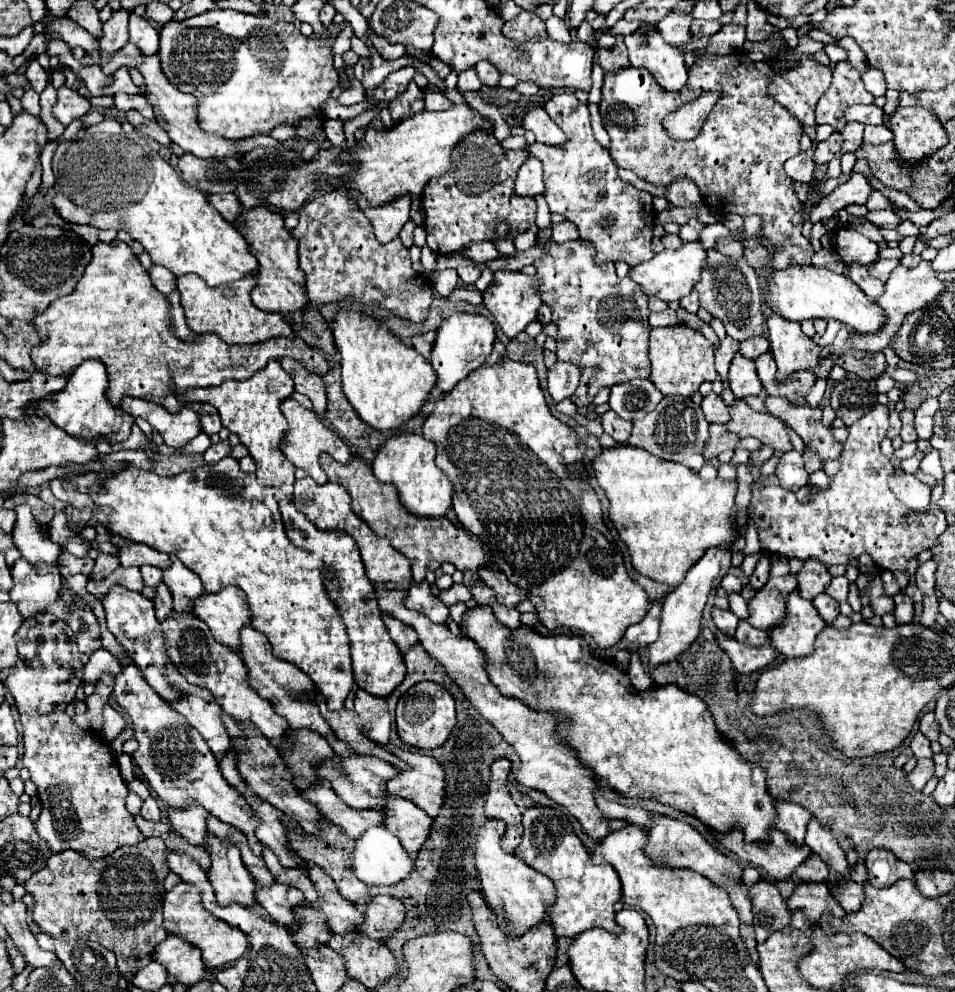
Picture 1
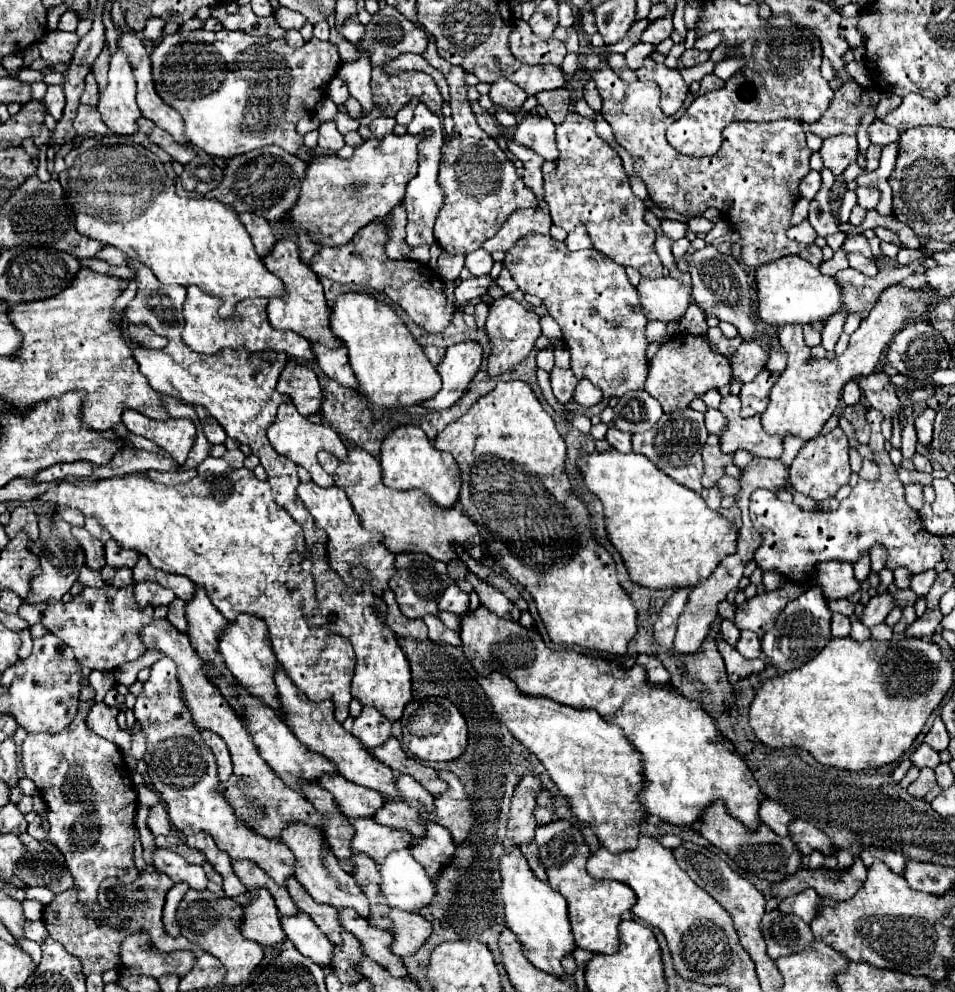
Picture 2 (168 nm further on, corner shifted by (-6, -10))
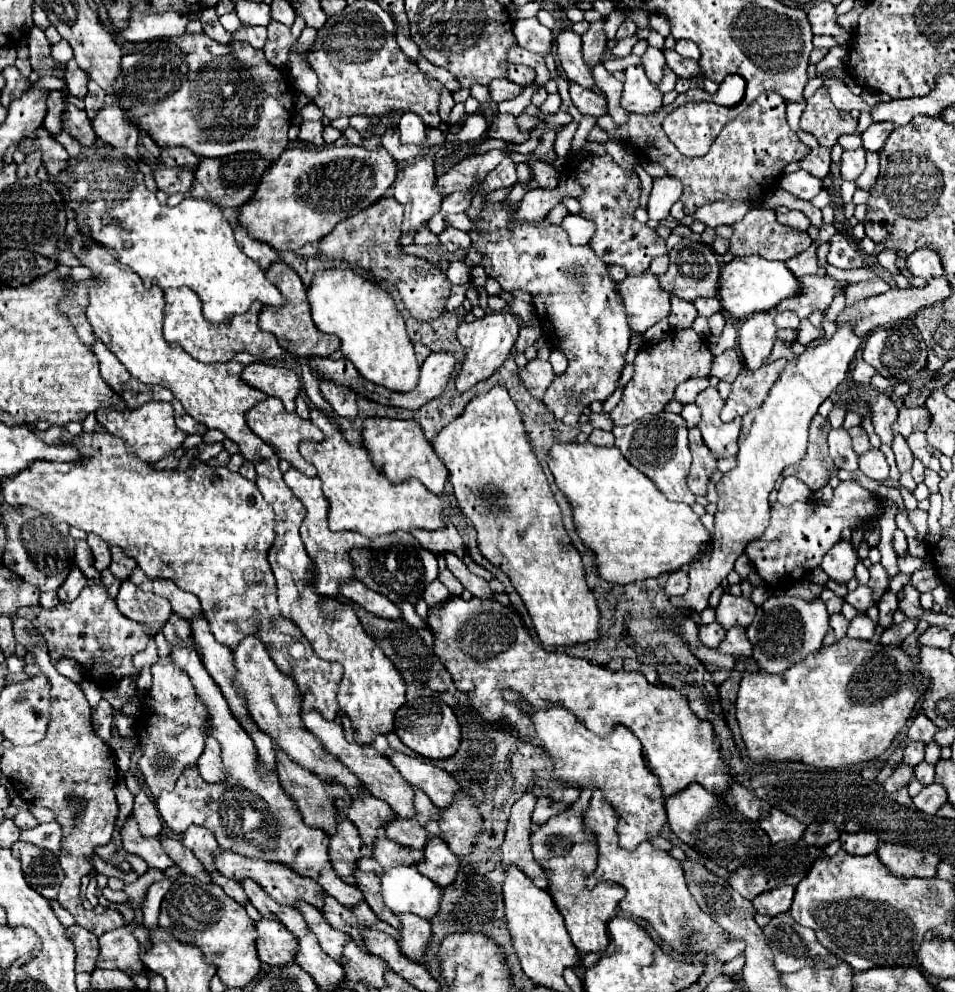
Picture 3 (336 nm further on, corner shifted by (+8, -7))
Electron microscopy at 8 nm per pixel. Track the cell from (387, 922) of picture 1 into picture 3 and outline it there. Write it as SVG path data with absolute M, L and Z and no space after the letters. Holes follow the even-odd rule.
M401 913L397 917L403 923L401 941L399 941L403 953L409 959L421 963L423 957L425 957L429 939L431 939L431 923L427 919L421 919L417 915L411 915L411 913Z

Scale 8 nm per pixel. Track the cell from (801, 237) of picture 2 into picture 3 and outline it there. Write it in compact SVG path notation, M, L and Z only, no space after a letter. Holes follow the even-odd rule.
M793 209L793 211L787 211L787 213L777 213L777 221L779 223L785 223L785 225L793 225L795 229L807 229L811 225L811 221L807 219L805 213Z

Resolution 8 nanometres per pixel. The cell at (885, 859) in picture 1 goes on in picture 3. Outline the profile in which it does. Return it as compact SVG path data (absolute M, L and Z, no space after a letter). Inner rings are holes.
M841 833L839 841L851 855L869 855L877 851L877 837L873 833Z

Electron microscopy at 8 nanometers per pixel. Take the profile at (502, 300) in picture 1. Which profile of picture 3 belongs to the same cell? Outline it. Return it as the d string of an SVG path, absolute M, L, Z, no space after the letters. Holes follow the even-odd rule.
M489 313L483 319L477 319L473 323L463 321L457 329L457 339L465 349L465 359L461 361L461 371L455 377L457 393L465 393L475 383L491 377L493 371L497 371L503 365L503 361L507 359L507 355L511 353L511 349L517 341L517 333L519 333L519 325L509 313Z

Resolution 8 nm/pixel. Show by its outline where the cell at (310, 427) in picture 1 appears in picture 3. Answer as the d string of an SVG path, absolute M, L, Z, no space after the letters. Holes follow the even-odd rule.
M267 397L265 401L257 403L255 407L251 407L247 413L245 413L245 421L249 425L249 429L261 437L267 445L273 447L273 451L279 455L279 459L287 459L293 467L297 467L301 473L309 475L309 477L315 477L315 469L311 463L307 463L301 455L299 455L299 443L303 439L313 439L313 441L321 441L323 439L323 433L321 429L317 429L309 419L301 419L297 413L289 413L285 411L283 403L277 399L277 397Z

